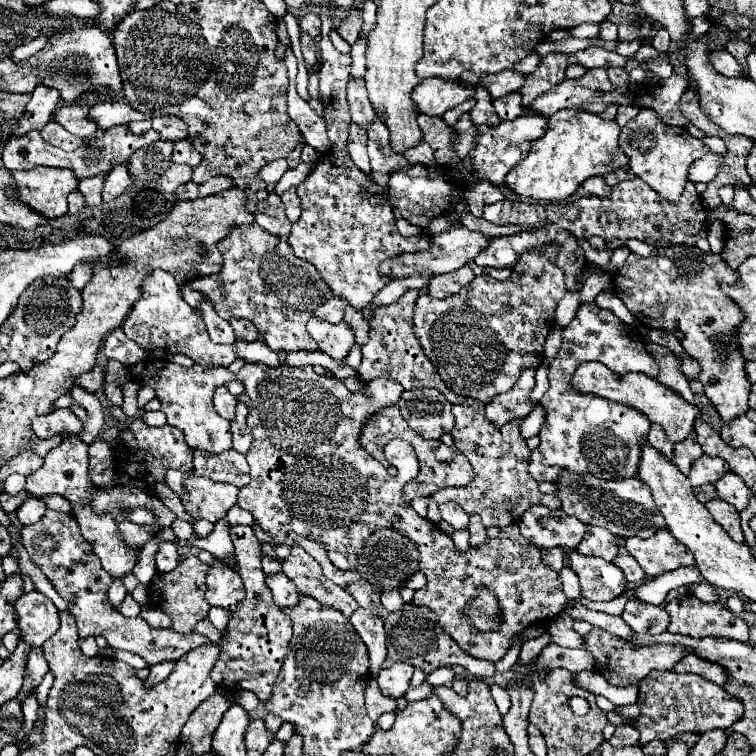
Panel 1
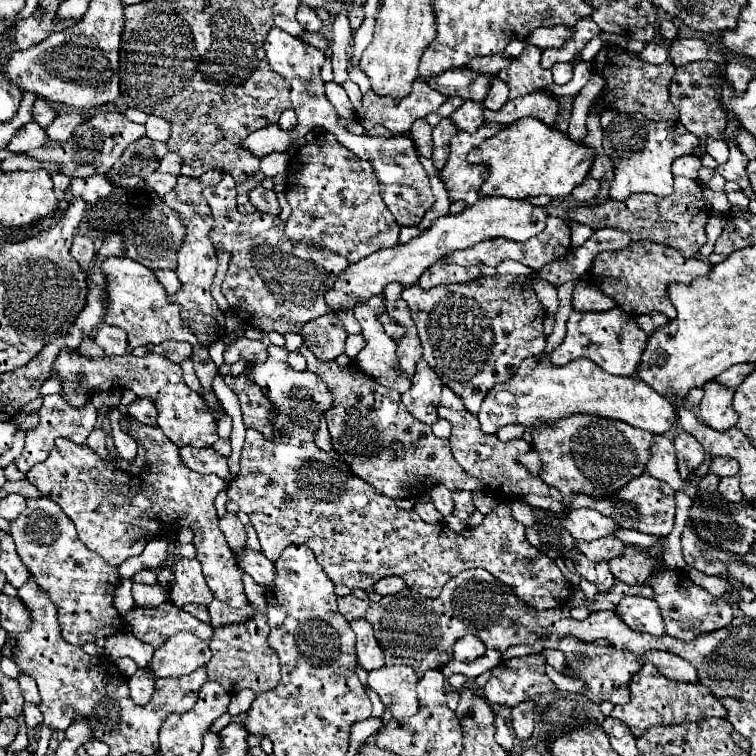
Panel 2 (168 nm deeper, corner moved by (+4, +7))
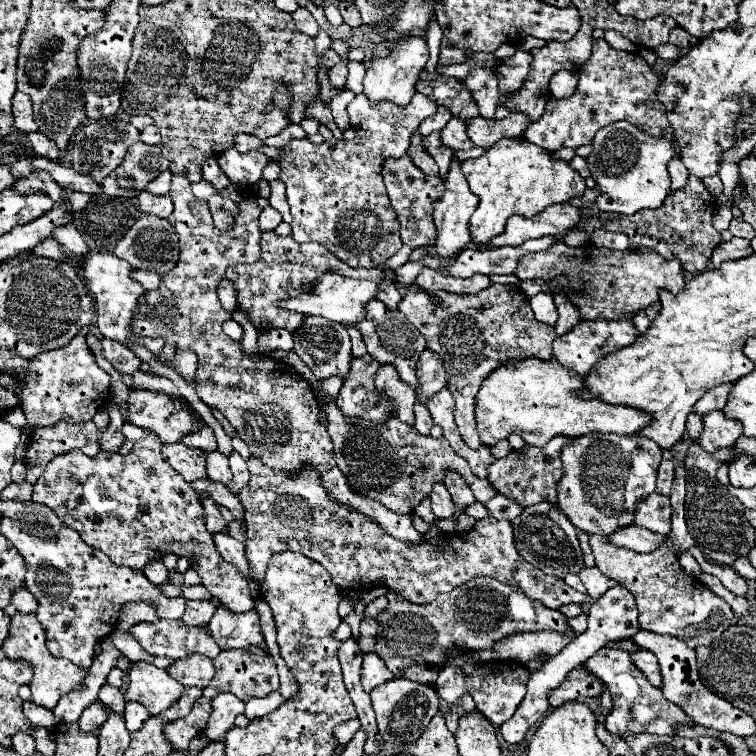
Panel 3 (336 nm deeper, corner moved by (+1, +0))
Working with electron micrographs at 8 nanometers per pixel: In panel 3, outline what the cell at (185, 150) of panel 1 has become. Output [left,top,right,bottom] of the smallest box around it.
[145,172,171,196]

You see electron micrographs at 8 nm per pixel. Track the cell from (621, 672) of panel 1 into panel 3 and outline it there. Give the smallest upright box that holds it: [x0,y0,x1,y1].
[549,668,603,708]

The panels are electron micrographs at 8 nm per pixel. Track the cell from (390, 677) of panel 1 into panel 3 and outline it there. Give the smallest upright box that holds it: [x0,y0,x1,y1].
[371,678,439,746]

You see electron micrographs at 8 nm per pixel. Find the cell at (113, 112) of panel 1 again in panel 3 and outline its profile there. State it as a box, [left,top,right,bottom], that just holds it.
[27,132,59,160]

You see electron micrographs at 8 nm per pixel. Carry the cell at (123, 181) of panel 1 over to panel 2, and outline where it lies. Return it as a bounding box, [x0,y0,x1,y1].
[66,175,114,203]

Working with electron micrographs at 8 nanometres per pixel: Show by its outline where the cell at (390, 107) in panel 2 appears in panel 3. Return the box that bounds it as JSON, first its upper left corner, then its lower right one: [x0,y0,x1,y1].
[233,94,437,268]

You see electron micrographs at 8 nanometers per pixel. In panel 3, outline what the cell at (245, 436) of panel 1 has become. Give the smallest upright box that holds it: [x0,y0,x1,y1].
[207,450,231,484]

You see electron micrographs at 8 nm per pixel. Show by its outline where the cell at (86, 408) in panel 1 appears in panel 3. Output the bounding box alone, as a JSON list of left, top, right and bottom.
[25,422,99,484]

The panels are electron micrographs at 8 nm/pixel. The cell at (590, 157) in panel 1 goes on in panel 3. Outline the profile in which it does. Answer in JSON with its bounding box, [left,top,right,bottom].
[463,138,585,244]

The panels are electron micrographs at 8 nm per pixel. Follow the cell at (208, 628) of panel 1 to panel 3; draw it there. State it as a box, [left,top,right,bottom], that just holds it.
[183,600,217,626]

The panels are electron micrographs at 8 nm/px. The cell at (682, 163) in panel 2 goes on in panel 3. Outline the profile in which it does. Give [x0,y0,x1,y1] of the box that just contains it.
[667,158,689,192]

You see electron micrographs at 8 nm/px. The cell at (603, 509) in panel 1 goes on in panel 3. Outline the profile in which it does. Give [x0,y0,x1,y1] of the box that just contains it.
[635,494,671,534]

